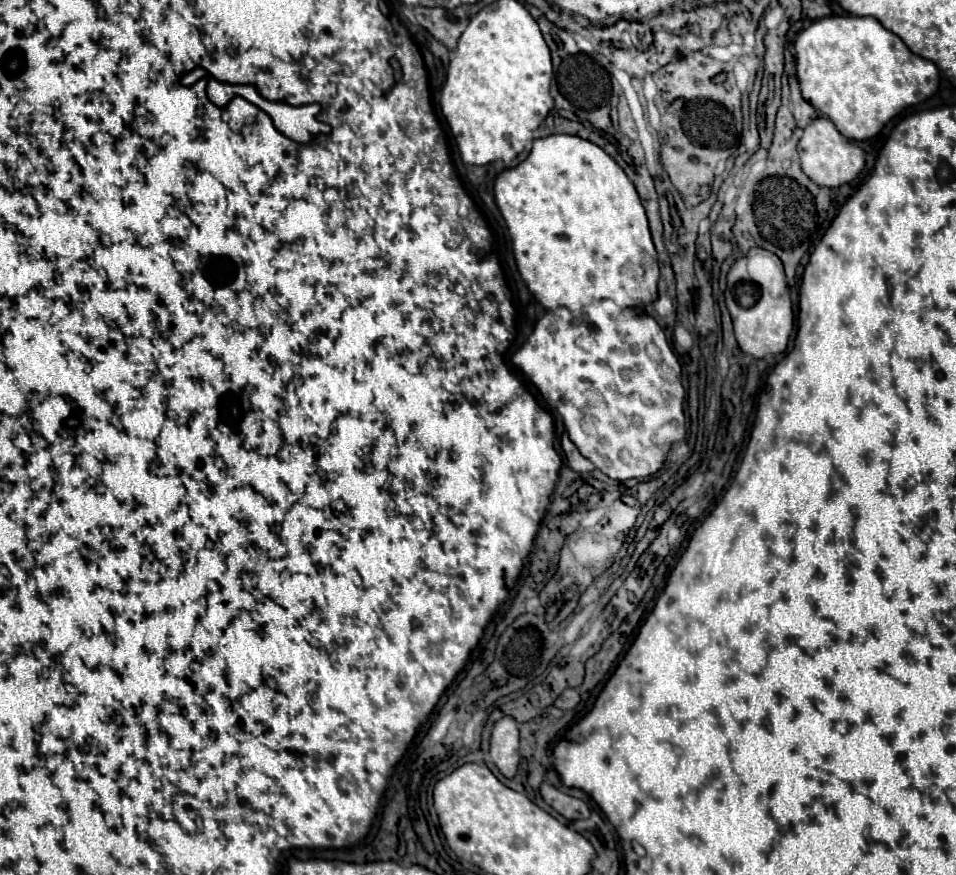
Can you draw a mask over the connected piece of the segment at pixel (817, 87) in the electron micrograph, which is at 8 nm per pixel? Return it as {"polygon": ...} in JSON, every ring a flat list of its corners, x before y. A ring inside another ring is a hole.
{"polygon":[[838,15,824,17,806,27,794,41,796,49,796,77,802,89,802,97,832,119,836,129,850,139,862,141,878,135,882,127,902,113,906,107,918,105,928,99,940,83,940,71,932,61,926,61,906,49,904,41,892,31,884,29,874,17,854,17]]}

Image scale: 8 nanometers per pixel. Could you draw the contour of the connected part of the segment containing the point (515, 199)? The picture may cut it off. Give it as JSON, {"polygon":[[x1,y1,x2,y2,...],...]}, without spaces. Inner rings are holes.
{"polygon":[[564,133,536,139,522,163,498,175,494,195,512,237,518,271,530,293,546,309,568,307,570,311,578,311,600,299,612,299,620,307,640,307,656,301,660,269,646,211,634,183,602,147,578,135]]}

